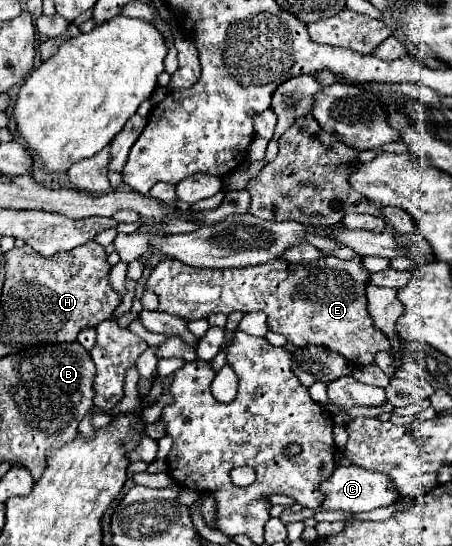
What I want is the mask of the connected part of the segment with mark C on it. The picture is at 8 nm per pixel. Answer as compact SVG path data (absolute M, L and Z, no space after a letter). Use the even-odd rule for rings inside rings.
M339 465L333 475L321 485L321 491L325 493L325 503L321 505L323 509L331 511L331 509L341 509L341 511L349 511L349 513L361 513L361 511L371 511L377 507L385 507L385 505L393 505L399 499L399 493L393 485L393 481L379 471L367 471L363 467L355 467L355 465Z

